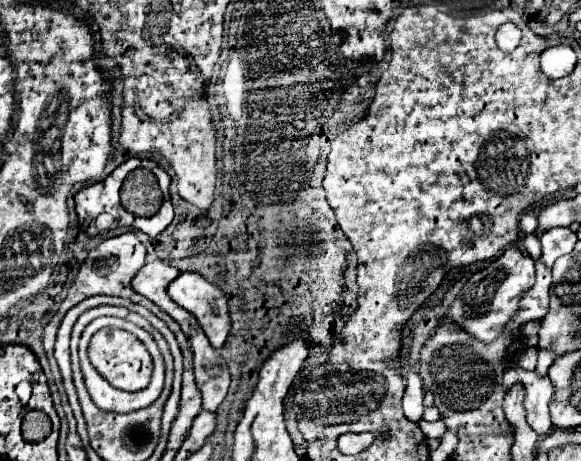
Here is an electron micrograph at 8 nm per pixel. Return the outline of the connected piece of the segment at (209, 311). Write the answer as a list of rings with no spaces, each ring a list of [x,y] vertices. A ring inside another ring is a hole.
[[[184,272],[168,286],[168,296],[196,316],[212,348],[220,348],[230,332],[228,304],[220,288],[206,282],[200,274]]]

